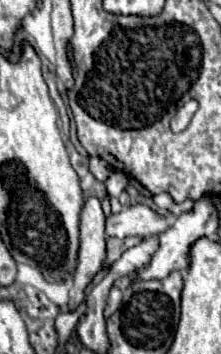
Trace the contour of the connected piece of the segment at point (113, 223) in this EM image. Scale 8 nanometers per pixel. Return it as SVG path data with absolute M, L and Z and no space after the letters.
M143 204L123 208L119 214L107 216L105 222L105 234L115 238L125 238L125 236L147 238L161 234L167 228L169 228L169 220L163 214L157 214L155 210Z

